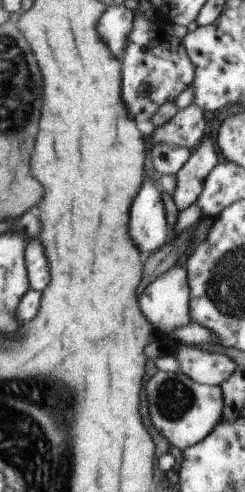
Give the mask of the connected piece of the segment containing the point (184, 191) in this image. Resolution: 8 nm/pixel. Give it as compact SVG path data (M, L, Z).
M208 128L200 144L191 151L188 161L176 173L176 189L173 199L179 211L196 204L204 181L212 168L220 161L213 148L212 134Z

